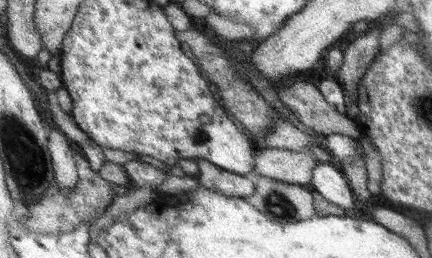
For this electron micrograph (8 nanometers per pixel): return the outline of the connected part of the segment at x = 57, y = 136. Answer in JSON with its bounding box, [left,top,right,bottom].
[48,124,79,195]

